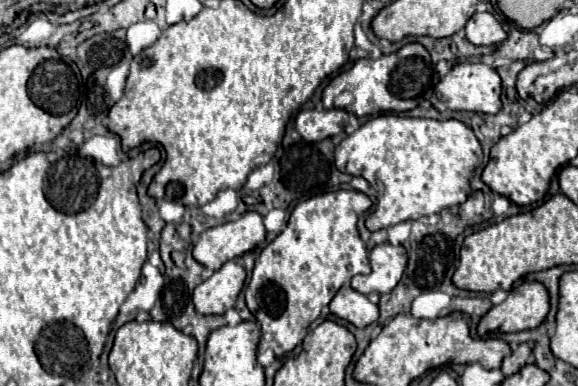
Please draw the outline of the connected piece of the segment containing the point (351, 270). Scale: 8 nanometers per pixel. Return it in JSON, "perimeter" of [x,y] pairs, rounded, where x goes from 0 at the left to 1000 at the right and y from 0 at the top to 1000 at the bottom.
{"perimeter":[[[581,492],[533,513],[505,544],[495,591],[446,663],[426,741],[426,793],[453,850],[450,912],[460,902],[478,922],[505,912],[578,762],[616,710],[640,705],[637,648],[616,596],[623,554],[640,534],[626,497]]]}

